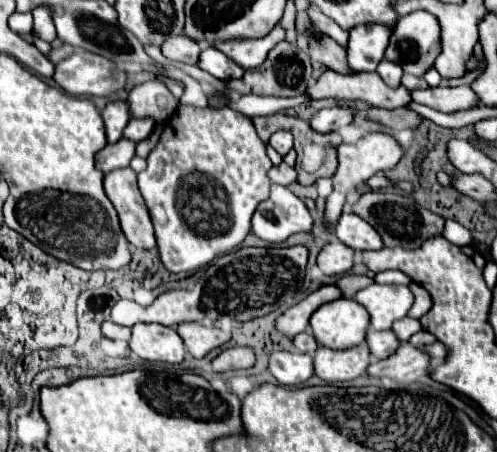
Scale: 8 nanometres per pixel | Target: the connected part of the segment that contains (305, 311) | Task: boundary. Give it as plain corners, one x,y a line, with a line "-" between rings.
322,286
316,292
308,294
296,306
288,308
282,316
278,316
274,322
274,328
286,338
294,338
296,334
300,334
308,328
308,320
314,314
314,310
318,310
322,304
332,302
340,296
342,296
342,292
336,286

